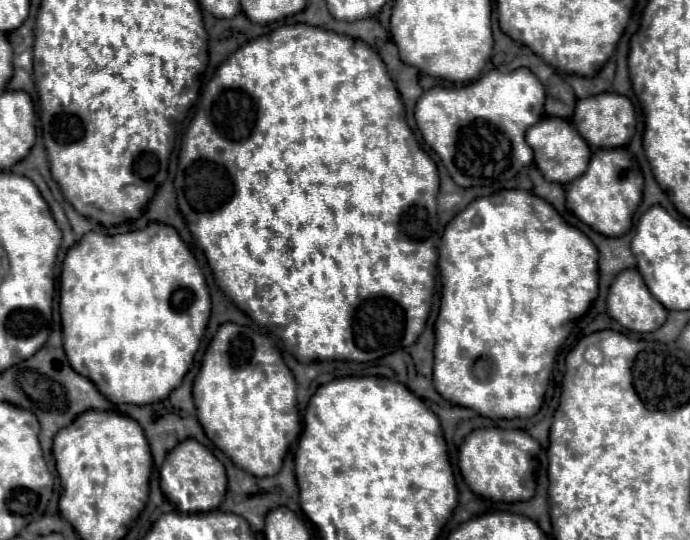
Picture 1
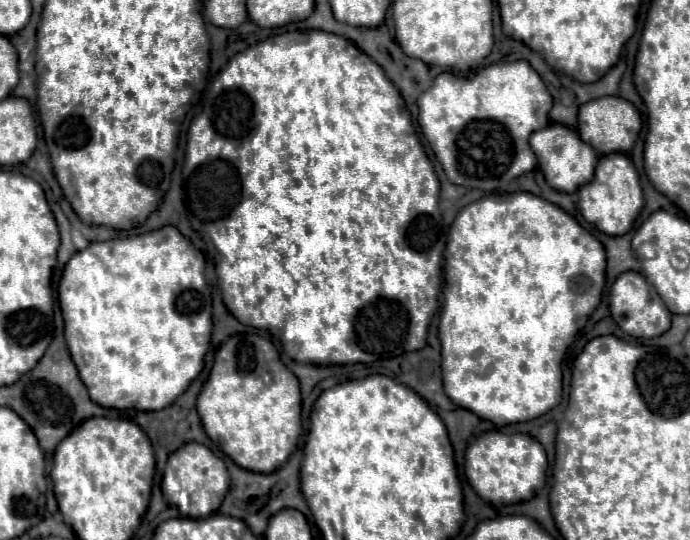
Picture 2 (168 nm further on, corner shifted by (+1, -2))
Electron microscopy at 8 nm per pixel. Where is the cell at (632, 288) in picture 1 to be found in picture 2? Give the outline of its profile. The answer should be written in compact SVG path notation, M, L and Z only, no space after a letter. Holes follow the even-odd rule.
M625 272L615 280L609 294L609 312L619 328L633 338L655 338L671 328L671 312L661 302L653 286L649 286L647 278L639 272Z

